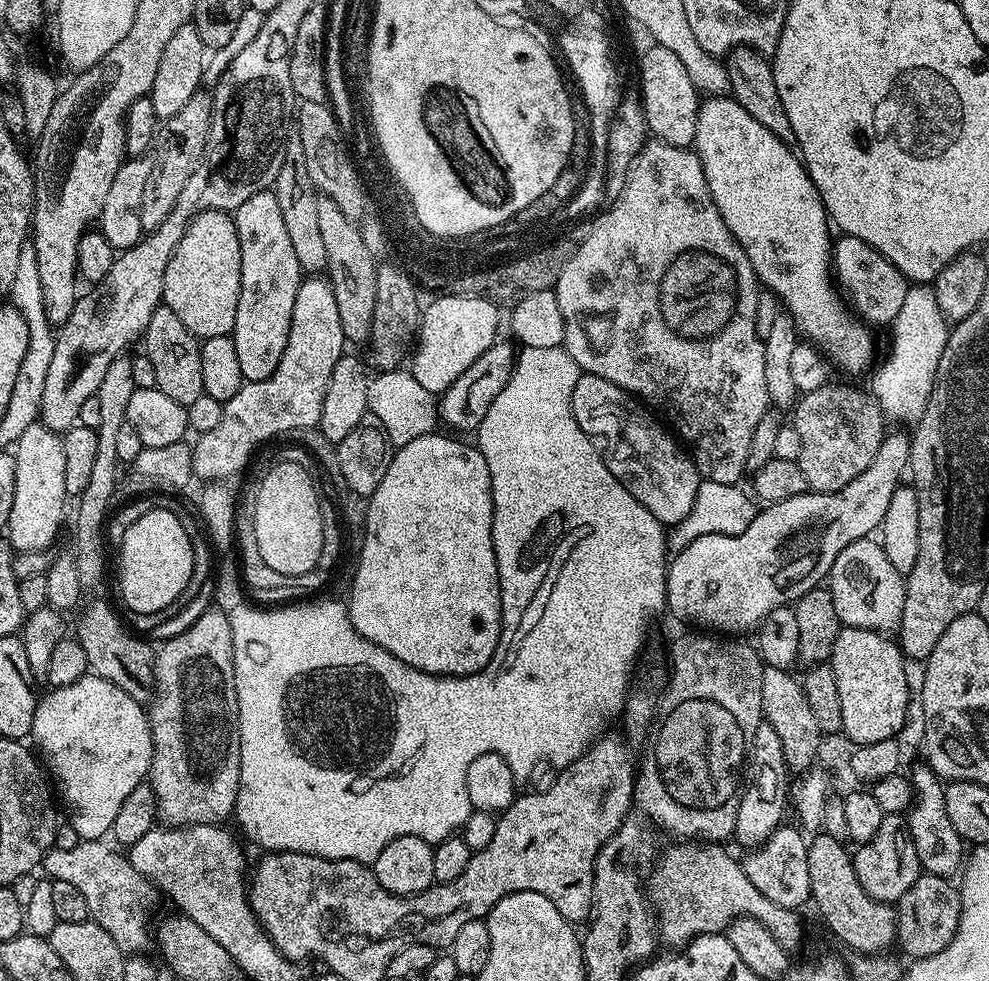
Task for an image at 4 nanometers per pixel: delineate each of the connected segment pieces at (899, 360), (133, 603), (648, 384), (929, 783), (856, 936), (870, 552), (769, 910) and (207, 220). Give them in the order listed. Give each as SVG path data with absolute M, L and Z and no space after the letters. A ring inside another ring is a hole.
M928 286L909 287L906 299L891 322L890 331L892 353L873 374L870 391L889 421L915 422L922 418L928 405L936 381L934 373L938 370L938 358L942 358L942 350L950 331L949 321L945 320L938 306L935 291Z
M151 508L126 530L120 553L120 596L132 612L142 618L159 614L175 604L186 590L194 570L194 550L182 522L168 509Z
M652 138L644 145L638 158L630 162L630 170L626 170L626 178L622 182L622 190L614 202L612 212L608 212L604 220L591 222L588 236L558 274L554 291L562 318L565 320L562 347L570 354L570 358L574 358L581 373L597 376L606 382L614 382L629 395L638 397L653 409L658 408L668 418L667 423L673 428L675 435L687 446L689 455L703 479L719 484L737 485L742 474L745 475L747 471L754 430L770 406L766 390L764 341L761 331L758 332L758 290L760 291L760 283L756 271L750 265L743 246L726 226L722 214L718 214L718 206L714 206L699 156L695 151L663 144L661 140Z
M920 762L910 772L912 785L912 807L907 809L910 838L914 838L914 850L918 850L918 862L921 869L930 876L952 878L961 871L966 860L966 841L960 837L958 830L946 815L945 781L937 776L927 763ZM965 848L965 852L964 852Z
M816 834L808 840L811 903L816 904L825 926L846 947L853 948L853 953L862 956L887 953L891 949L888 947L897 943L896 909L891 904L872 900L870 894L862 890L862 882L858 882L858 874L854 874L852 852L844 847L845 841L827 834Z
M865 538L850 542L850 546L834 558L826 587L834 598L834 610L843 627L870 628L874 632L892 634L902 622L902 606L906 606L905 583L905 577L894 570L890 558L886 558L886 550L879 539Z
M696 842L680 847L684 848L668 848L665 852L663 849L646 880L646 895L654 909L659 939L663 943L665 940L672 950L683 948L695 936L723 933L743 916L760 920L786 949L795 950L803 942L801 913L794 908L778 906L778 902L770 902L770 898L761 894L754 882L746 878L743 863L735 860L724 846L716 842Z
M211 208L188 223L182 242L173 250L170 262L166 262L162 304L174 310L182 326L201 341L227 336L238 314L241 282L242 250L238 246L235 219L227 212Z

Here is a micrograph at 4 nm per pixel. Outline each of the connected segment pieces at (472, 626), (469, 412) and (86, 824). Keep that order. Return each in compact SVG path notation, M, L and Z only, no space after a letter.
M429 434L403 441L399 445L401 448L397 447L393 451L386 478L382 478L382 482L378 482L378 490L367 497L368 517L364 520L364 545L360 548L360 561L352 576L352 593L346 597L346 603L358 635L382 646L382 650L394 654L394 658L423 672L429 672L431 676L469 676L488 665L500 641L500 579L492 541L492 483L486 458L482 458L479 447L472 445L471 448L460 440L436 435Z
M497 339L486 350L486 354L482 354L482 358L474 358L470 370L458 374L458 378L454 378L452 385L442 393L438 400L438 416L443 423L445 420L450 427L460 432L475 433L479 429L486 410L490 410L494 398L502 394L506 382L512 377L512 369L518 359L517 345L511 339L508 340Z
M89 674L89 675L87 675L87 676L83 676L83 677L82 677L82 678L78 678L78 682L74 682L74 683L73 683L73 684L71 684L71 685L70 685L70 686L62 686L62 687L61 687L61 688L53 688L53 689L51 689L51 690L48 690L48 691L45 691L45 693L46 693L46 694L45 694L45 696L44 696L44 693L43 693L43 695L41 695L41 696L40 696L40 697L39 697L39 700L38 700L38 703L37 703L37 705L36 705L36 713L35 713L35 714L34 714L34 726L33 726L33 727L32 727L32 734L31 734L31 739L32 739L32 740L33 740L33 741L35 741L35 740L36 740L36 744L37 744L37 745L36 745L36 744L35 744L35 747L36 747L36 748L37 748L37 749L38 749L38 752L39 752L39 748L38 748L38 747L40 747L40 752L41 752L41 753L40 753L40 752L39 752L39 755L40 755L40 756L41 756L41 757L42 757L42 760L43 760L43 756L42 756L42 755L44 755L44 760L45 760L45 761L44 761L44 760L43 760L43 763L44 763L44 764L45 764L45 765L46 765L46 768L47 768L47 764L46 764L46 763L48 763L48 768L49 768L49 769L48 769L48 768L47 768L47 771L48 771L48 772L49 772L49 773L50 773L50 776L51 776L51 772L50 772L50 771L52 771L52 776L53 776L53 777L52 777L52 776L51 776L51 779L52 779L52 780L53 780L53 781L54 781L54 784L55 784L55 780L54 780L54 779L56 779L56 784L57 784L57 785L56 785L56 784L55 784L55 787L56 787L56 788L57 788L57 789L58 789L58 792L59 792L59 788L58 788L58 787L60 787L60 792L61 792L61 794L62 794L62 795L64 795L64 804L65 804L65 806L66 806L66 807L68 807L68 808L69 808L69 812L68 812L68 816L69 816L69 817L68 817L68 816L67 816L67 819L68 819L68 820L69 820L69 821L70 821L70 823L71 823L71 825L72 825L72 828L73 828L73 829L74 829L74 830L78 830L78 834L79 834L79 835L80 835L80 839L81 839L81 840L99 840L99 839L101 839L101 838L104 838L104 837L107 837L107 836L108 836L108 835L109 835L109 833L111 833L111 831L112 831L112 827L113 827L113 826L114 826L114 818L115 818L115 816L116 816L116 815L117 815L117 814L118 814L118 809L119 809L119 808L120 808L120 807L121 807L121 806L122 806L122 802L126 802L126 798L127 798L127 797L128 797L128 796L129 796L129 795L130 795L130 793L131 793L131 792L133 792L133 790L134 790L134 786L138 786L138 785L139 785L139 784L143 784L143 783L145 783L145 780L146 780L146 777L147 777L147 776L148 776L148 775L149 775L149 773L151 773L151 771L152 771L152 735L151 735L151 734L150 734L150 722L149 722L149 721L148 721L148 714L147 714L147 711L146 711L146 708L145 708L145 705L144 705L144 704L143 704L143 703L141 703L141 701L138 701L138 700L135 700L135 699L134 699L134 698L130 698L130 694L126 694L126 690L118 690L118 686L114 686L114 682L106 682L106 678L102 678L102 677L101 677L101 676L97 676L97 675L95 675L95 674Z

